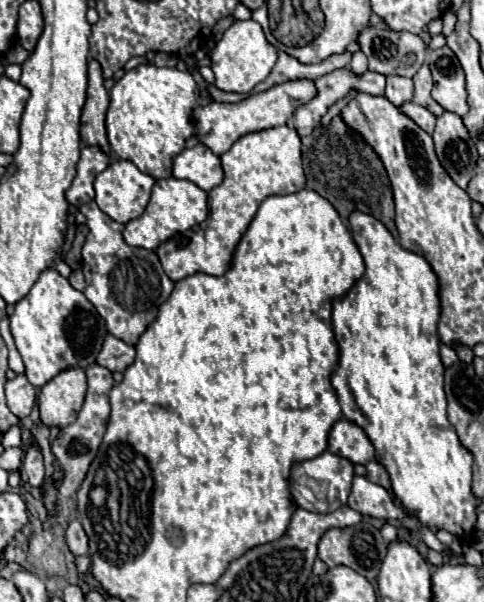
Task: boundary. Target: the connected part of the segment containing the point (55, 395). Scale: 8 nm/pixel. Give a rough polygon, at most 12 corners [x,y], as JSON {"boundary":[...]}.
{"boundary":[[82,368],[56,374],[38,396],[46,426],[72,424],[88,384]]}

